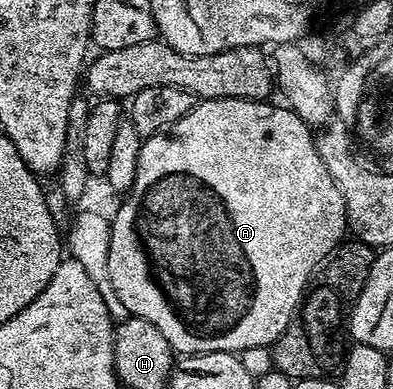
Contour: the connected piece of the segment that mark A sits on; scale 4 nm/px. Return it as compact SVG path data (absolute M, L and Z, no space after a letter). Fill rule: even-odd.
M206 98L192 106L167 132L148 135L141 144L139 168L135 172L133 186L122 197L125 199L121 207L111 214L110 255L107 256L111 284L119 300L123 300L126 315L151 320L151 324L155 324L155 328L167 336L178 355L239 352L243 348L256 346L272 347L289 327L290 320L300 307L310 285L309 277L313 269L320 267L342 245L341 237L347 234L345 201L339 188L335 188L331 172L327 172L327 164L323 164L319 156L314 131L288 105L272 106L271 103L269 100L251 98Z

